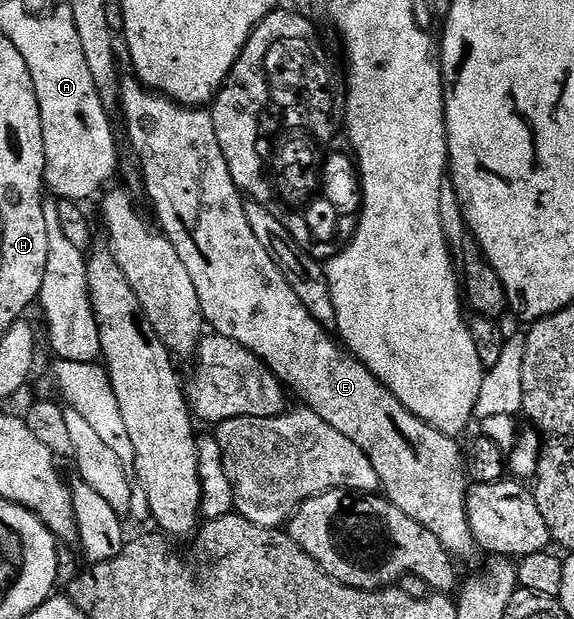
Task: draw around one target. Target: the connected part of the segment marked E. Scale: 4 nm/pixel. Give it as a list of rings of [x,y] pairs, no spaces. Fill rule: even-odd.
[[[122,78],[119,83],[119,112],[121,111],[122,117],[125,118],[125,135],[129,138],[130,149],[137,154],[137,163],[141,166],[142,177],[145,178],[145,191],[149,194],[149,199],[153,202],[154,209],[157,210],[158,221],[161,222],[162,228],[160,227],[160,230],[165,238],[171,241],[171,245],[175,245],[175,253],[179,253],[179,261],[183,261],[183,266],[186,267],[187,274],[190,275],[191,281],[195,285],[195,293],[199,293],[202,320],[208,326],[210,323],[213,326],[210,328],[216,334],[243,345],[243,349],[247,349],[256,359],[261,360],[272,371],[274,377],[288,388],[292,394],[294,391],[301,398],[298,400],[304,406],[310,407],[323,421],[327,421],[327,425],[331,425],[331,429],[336,429],[338,433],[343,433],[343,437],[347,437],[347,441],[353,441],[363,451],[367,461],[371,461],[371,465],[375,467],[375,473],[381,482],[380,490],[383,492],[384,498],[395,504],[399,509],[403,509],[403,513],[407,513],[407,517],[419,521],[419,525],[431,529],[431,533],[435,533],[435,537],[439,537],[439,541],[447,548],[450,555],[460,557],[460,555],[471,554],[472,551],[475,551],[475,544],[471,533],[471,525],[467,521],[467,513],[465,512],[467,476],[463,470],[462,444],[460,442],[457,444],[453,440],[456,438],[452,434],[439,431],[430,426],[429,423],[425,423],[415,417],[383,384],[378,382],[375,376],[354,355],[350,355],[348,350],[326,328],[322,327],[307,313],[307,309],[299,301],[299,297],[295,297],[295,293],[287,285],[283,273],[279,273],[275,261],[271,261],[271,257],[267,257],[267,249],[263,249],[263,245],[259,245],[255,233],[251,233],[251,225],[247,225],[246,200],[231,177],[231,169],[227,169],[227,157],[223,157],[223,149],[219,149],[219,137],[215,137],[215,121],[212,114],[205,109],[183,107],[181,104],[168,99],[165,95],[158,95],[156,91],[151,91],[148,87],[144,87],[136,78],[128,78]]]

